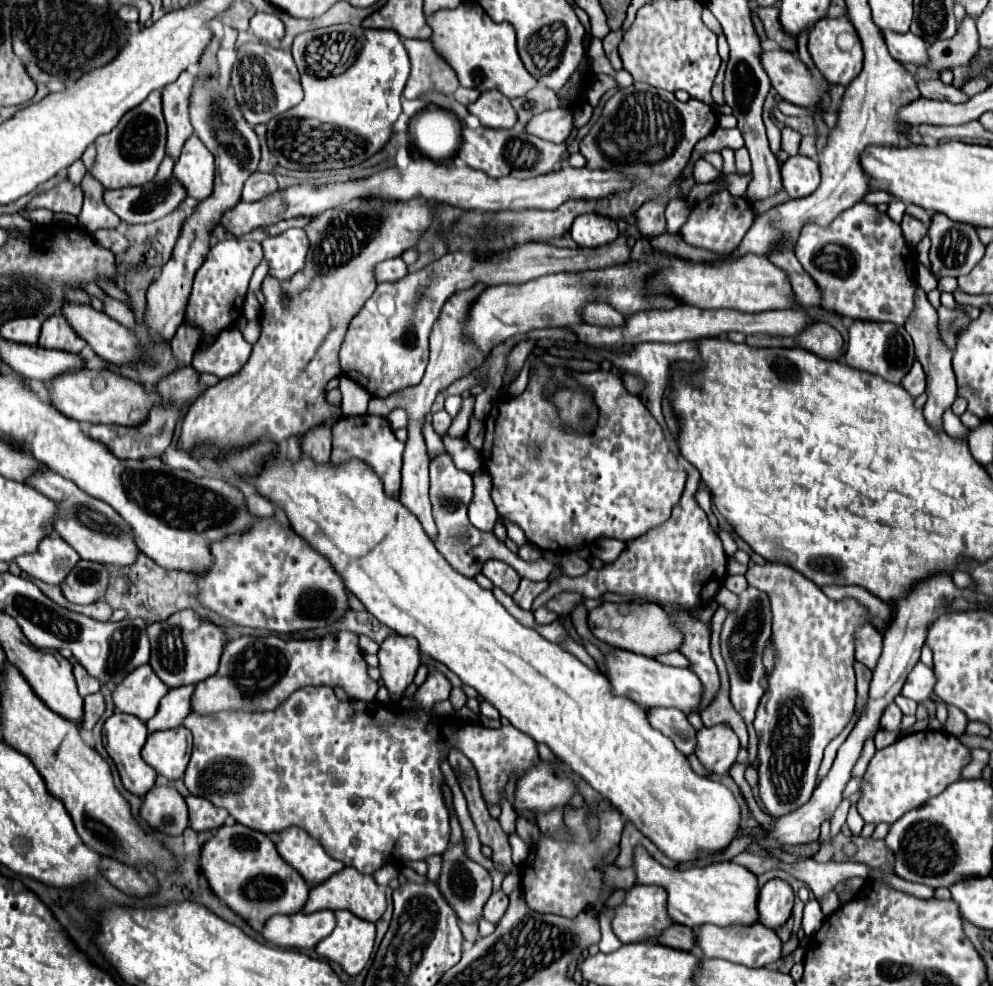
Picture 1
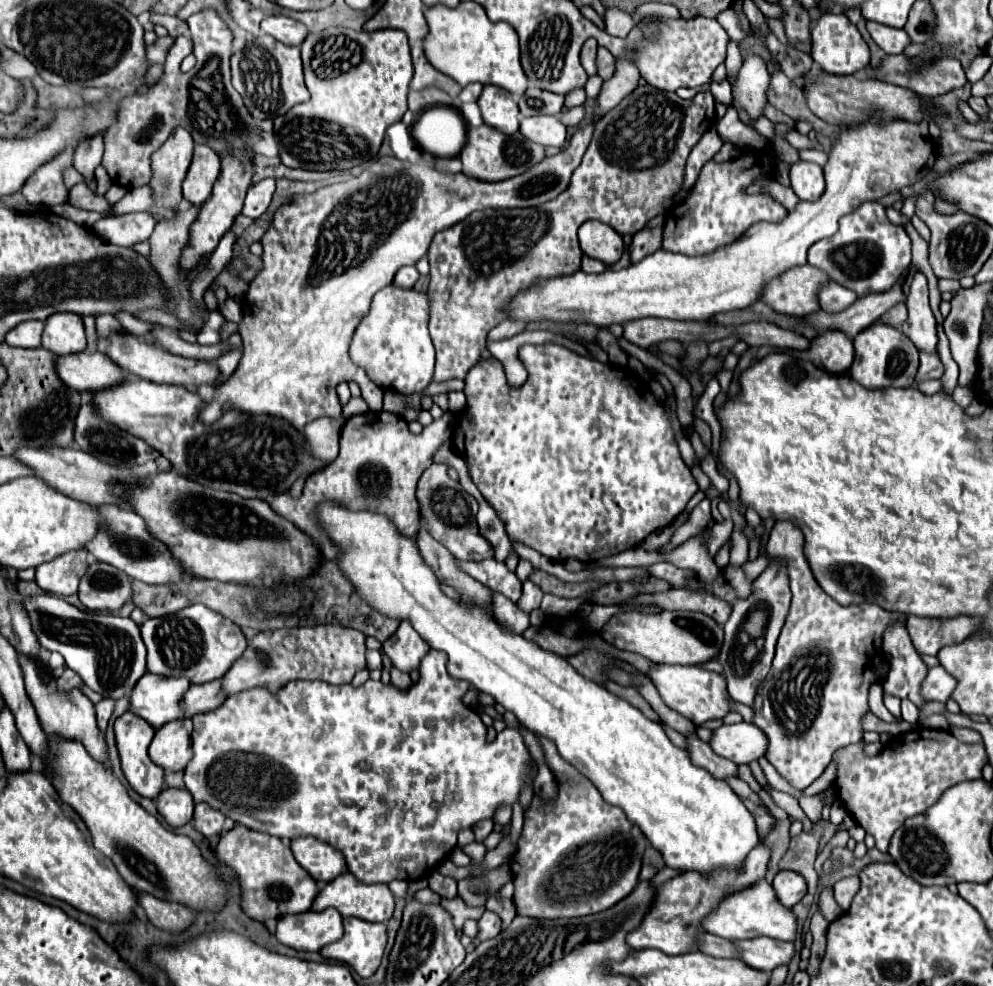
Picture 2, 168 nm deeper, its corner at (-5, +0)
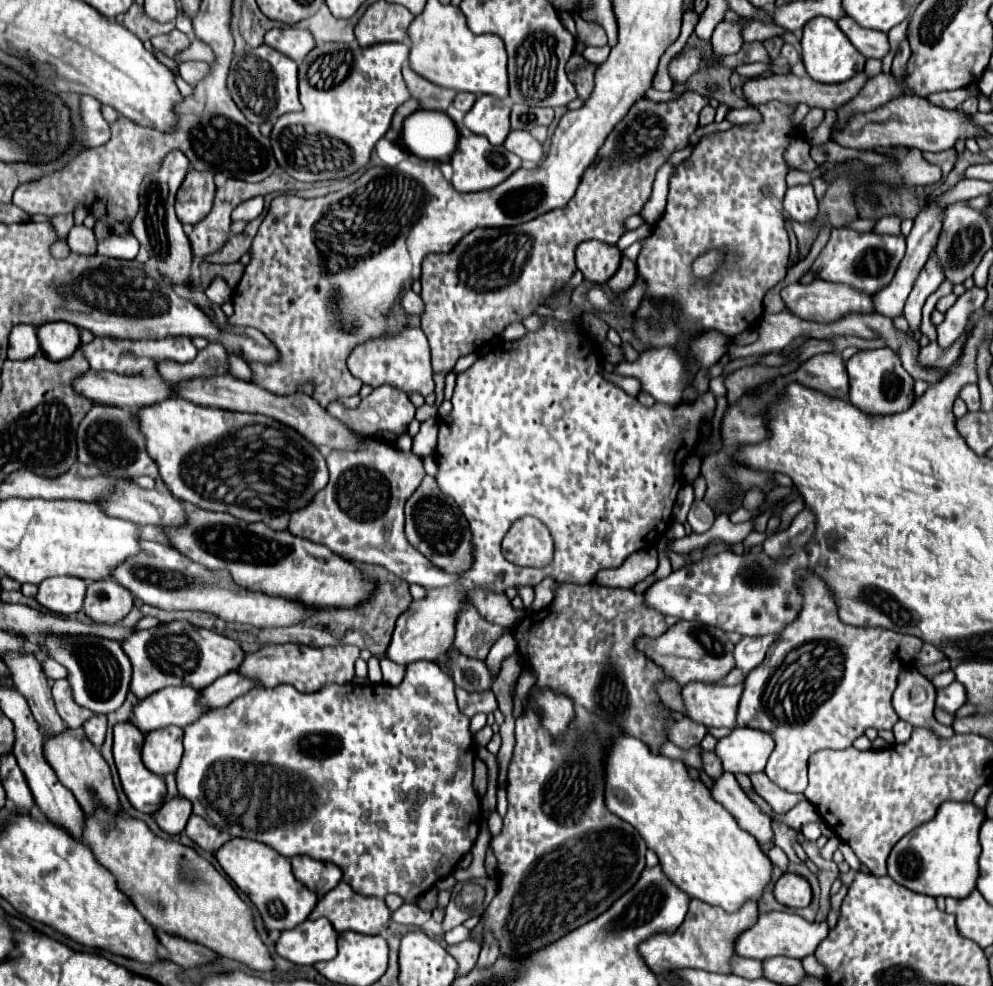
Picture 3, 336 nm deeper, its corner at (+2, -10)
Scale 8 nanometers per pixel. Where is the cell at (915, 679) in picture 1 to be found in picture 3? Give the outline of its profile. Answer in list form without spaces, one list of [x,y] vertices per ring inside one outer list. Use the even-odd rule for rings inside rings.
[[[953,681],[949,687],[937,689],[937,699],[935,699],[935,707],[947,711],[947,713],[955,713],[961,705],[965,703],[965,687],[957,681]]]

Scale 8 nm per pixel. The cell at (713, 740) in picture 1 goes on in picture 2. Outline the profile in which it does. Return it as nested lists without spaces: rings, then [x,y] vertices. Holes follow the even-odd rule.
[[[742,721],[736,725],[722,725],[720,729],[716,729],[710,747],[720,757],[726,757],[736,765],[742,765],[760,759],[768,749],[768,739],[756,725]]]

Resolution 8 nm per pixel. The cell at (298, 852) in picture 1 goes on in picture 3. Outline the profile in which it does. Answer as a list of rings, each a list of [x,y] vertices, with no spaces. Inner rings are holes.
[[[307,855],[291,857],[291,867],[295,879],[301,881],[313,893],[317,893],[317,897],[323,897],[341,881],[341,869],[335,863],[315,861]]]

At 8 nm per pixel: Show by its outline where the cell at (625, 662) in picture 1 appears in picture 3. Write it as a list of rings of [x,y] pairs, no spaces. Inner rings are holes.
[[[687,683],[681,687],[681,697],[685,705],[685,715],[711,727],[735,727],[737,703],[741,697],[743,685],[727,687],[715,683]]]

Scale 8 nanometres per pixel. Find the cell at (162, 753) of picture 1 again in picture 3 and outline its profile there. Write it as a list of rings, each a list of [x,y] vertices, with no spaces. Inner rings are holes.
[[[163,727],[145,735],[143,763],[149,771],[165,777],[175,773],[183,757],[183,729]]]

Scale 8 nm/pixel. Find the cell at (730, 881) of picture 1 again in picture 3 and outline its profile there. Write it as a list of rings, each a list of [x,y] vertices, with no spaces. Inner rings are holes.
[[[769,911],[769,913],[759,913],[757,921],[753,927],[745,929],[737,939],[735,939],[735,953],[741,957],[751,957],[751,959],[767,959],[775,955],[785,955],[785,957],[795,957],[803,959],[811,955],[817,945],[827,937],[829,927],[826,921],[823,923],[809,923],[803,917],[787,911]]]

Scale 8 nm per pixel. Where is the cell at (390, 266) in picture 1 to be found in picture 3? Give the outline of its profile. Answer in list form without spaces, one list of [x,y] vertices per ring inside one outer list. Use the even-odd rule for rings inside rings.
[[[411,289],[403,293],[401,305],[403,305],[403,309],[405,309],[409,315],[421,315],[421,313],[423,313],[423,301],[421,301],[421,297],[419,297],[417,293],[413,293]]]

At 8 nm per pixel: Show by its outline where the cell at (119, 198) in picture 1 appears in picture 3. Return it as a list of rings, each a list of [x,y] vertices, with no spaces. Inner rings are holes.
[[[63,213],[63,215],[55,215],[53,219],[51,219],[53,223],[53,227],[55,227],[55,231],[59,233],[59,235],[67,235],[69,233],[69,229],[73,227],[73,213]]]

